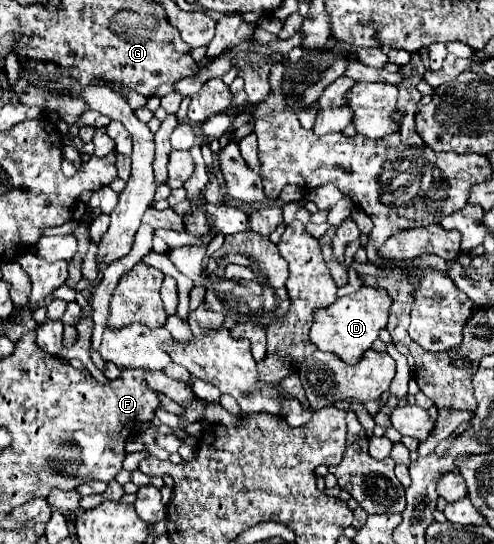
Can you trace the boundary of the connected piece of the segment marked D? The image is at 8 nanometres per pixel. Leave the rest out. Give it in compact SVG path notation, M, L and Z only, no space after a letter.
M360 287L360 291L344 295L336 299L326 309L318 309L314 315L314 325L310 329L310 341L320 349L320 351L330 351L342 357L346 363L354 365L360 361L362 353L372 347L372 343L378 339L378 333L386 327L388 315L390 315L392 299L384 289L374 289L374 287Z

